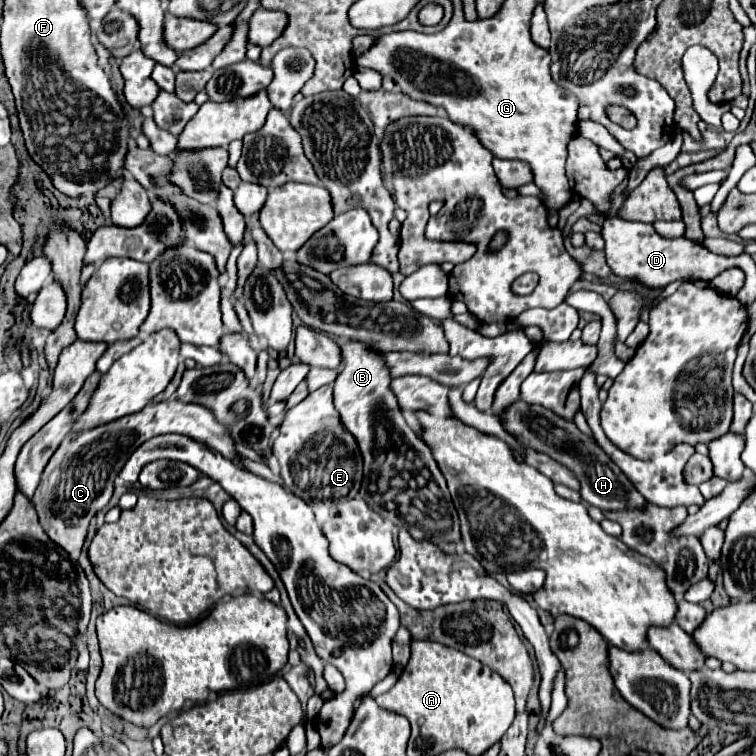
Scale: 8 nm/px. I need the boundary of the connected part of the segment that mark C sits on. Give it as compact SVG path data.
M178 400L150 404L130 418L110 422L110 426L98 426L98 430L88 430L86 434L74 438L74 442L70 442L70 438L64 438L50 458L42 480L32 496L32 502L36 504L40 516L40 524L50 540L72 556L80 554L88 524L94 514L110 502L114 478L122 470L124 462L140 444L160 434L184 434L220 454L226 454L226 458L230 460L234 460L236 456L232 438L224 434L224 426L216 422L214 414L208 408L198 404L184 404Z

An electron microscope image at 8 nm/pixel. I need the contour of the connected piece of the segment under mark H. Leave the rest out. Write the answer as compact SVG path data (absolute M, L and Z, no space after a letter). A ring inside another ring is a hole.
M518 400L504 412L504 428L520 442L532 446L538 452L548 454L550 458L572 470L582 484L580 496L588 504L600 510L642 508L646 504L646 500L642 500L642 494L638 494L638 490L630 486L630 480L618 470L618 466L614 466L614 462L610 462L610 458L600 450L600 446L586 434L582 434L574 422L562 422L562 418L554 418L550 410L542 410L542 406L526 408L526 402Z

